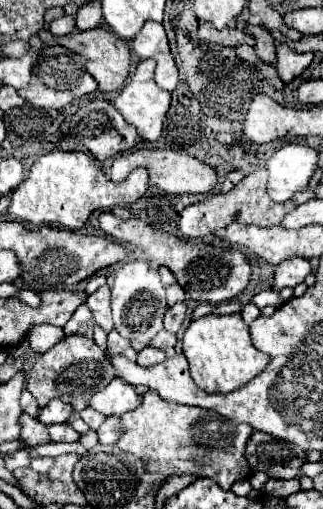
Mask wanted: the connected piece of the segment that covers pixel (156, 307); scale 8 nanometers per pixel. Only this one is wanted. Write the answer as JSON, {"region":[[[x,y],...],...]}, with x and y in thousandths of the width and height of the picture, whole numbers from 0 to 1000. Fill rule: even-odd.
{"region":[[[440,509],[396,513],[353,536],[353,560],[347,560],[353,646],[396,670],[427,674],[433,682],[458,682],[471,662],[502,646],[514,603],[520,603],[514,580],[495,556],[489,528],[458,513],[440,513]]]}

